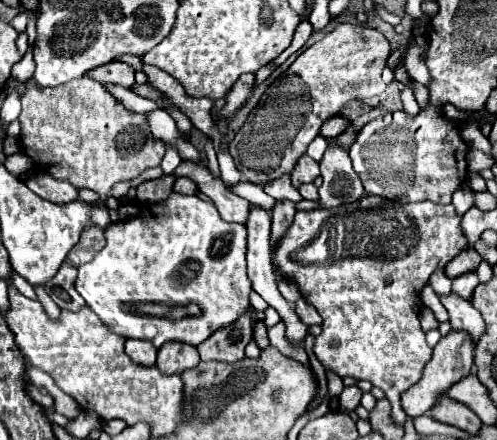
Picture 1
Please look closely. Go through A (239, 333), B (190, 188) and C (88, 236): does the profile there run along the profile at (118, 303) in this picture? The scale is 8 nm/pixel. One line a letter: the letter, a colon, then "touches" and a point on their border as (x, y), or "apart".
A: touches (221, 329)
B: touches (183, 194)
C: touches (98, 250)

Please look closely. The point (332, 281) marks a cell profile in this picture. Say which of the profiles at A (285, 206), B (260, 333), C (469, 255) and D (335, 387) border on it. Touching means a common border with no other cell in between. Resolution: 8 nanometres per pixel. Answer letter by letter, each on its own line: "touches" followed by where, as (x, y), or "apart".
A: touches (285, 230)
B: apart
C: touches (455, 256)
D: touches (334, 372)

